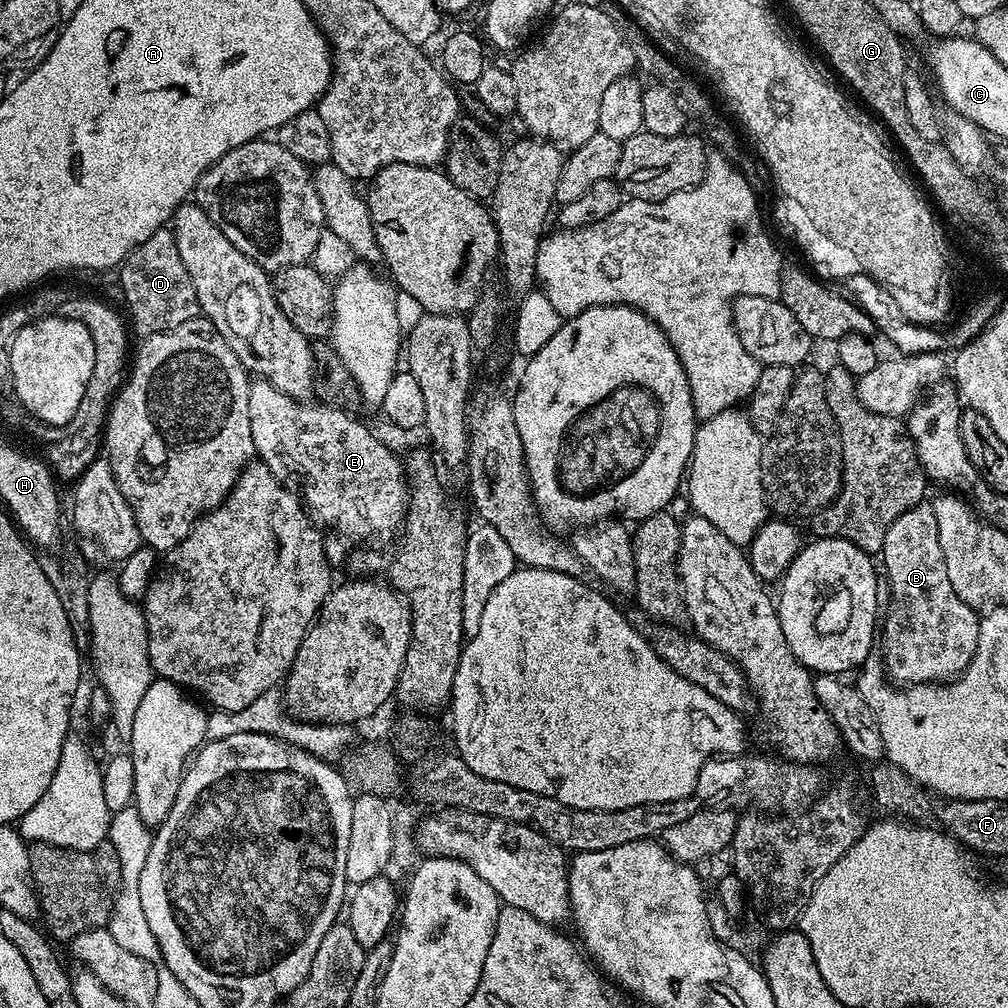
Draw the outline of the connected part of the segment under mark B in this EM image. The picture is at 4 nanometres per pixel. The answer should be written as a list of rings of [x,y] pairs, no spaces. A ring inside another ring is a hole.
[[[921,502],[903,512],[886,530],[886,542],[882,553],[884,568],[888,571],[888,584],[892,587],[892,596],[896,599],[896,608],[882,624],[882,659],[889,681],[900,686],[914,684],[935,684],[951,682],[964,675],[976,653],[980,637],[981,617],[977,609],[970,607],[950,586],[950,577],[946,574],[946,562],[942,558],[942,542],[938,542],[938,518],[932,504]]]

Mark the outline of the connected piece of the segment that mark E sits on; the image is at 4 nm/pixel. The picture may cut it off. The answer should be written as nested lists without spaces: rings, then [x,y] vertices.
[[[256,378],[248,386],[250,406],[250,434],[254,438],[256,456],[275,476],[283,481],[300,483],[302,503],[311,519],[325,529],[337,528],[344,536],[356,542],[388,540],[397,535],[408,511],[410,485],[404,475],[401,457],[395,456],[366,425],[355,420],[355,415],[342,408],[329,408],[319,402],[295,400],[270,382]]]

